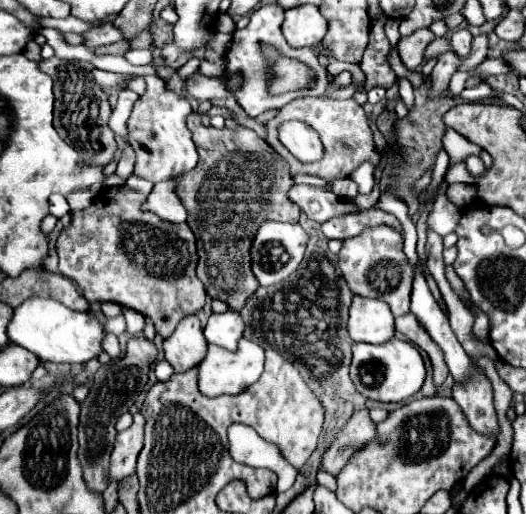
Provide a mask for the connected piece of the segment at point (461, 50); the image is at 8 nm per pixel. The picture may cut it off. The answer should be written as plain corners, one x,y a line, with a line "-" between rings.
458,29
452,33
452,41
450,41
454,53
458,53
460,57
466,57
470,53
470,45
472,45
472,33
470,29

